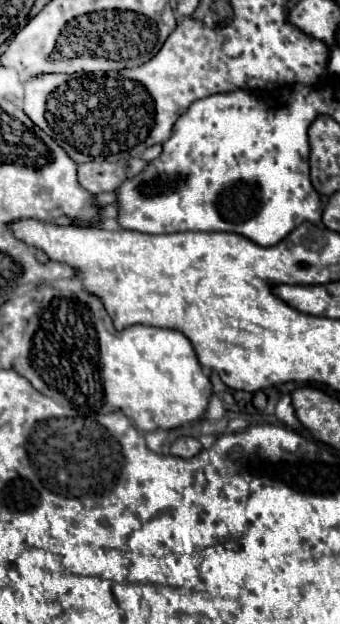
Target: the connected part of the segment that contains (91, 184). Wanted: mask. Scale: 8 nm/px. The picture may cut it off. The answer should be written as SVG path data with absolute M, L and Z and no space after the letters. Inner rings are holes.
M141 157L123 159L115 163L83 163L79 167L79 183L93 195L99 195L103 191L115 191L125 179L139 175L145 167L147 161L143 161Z

